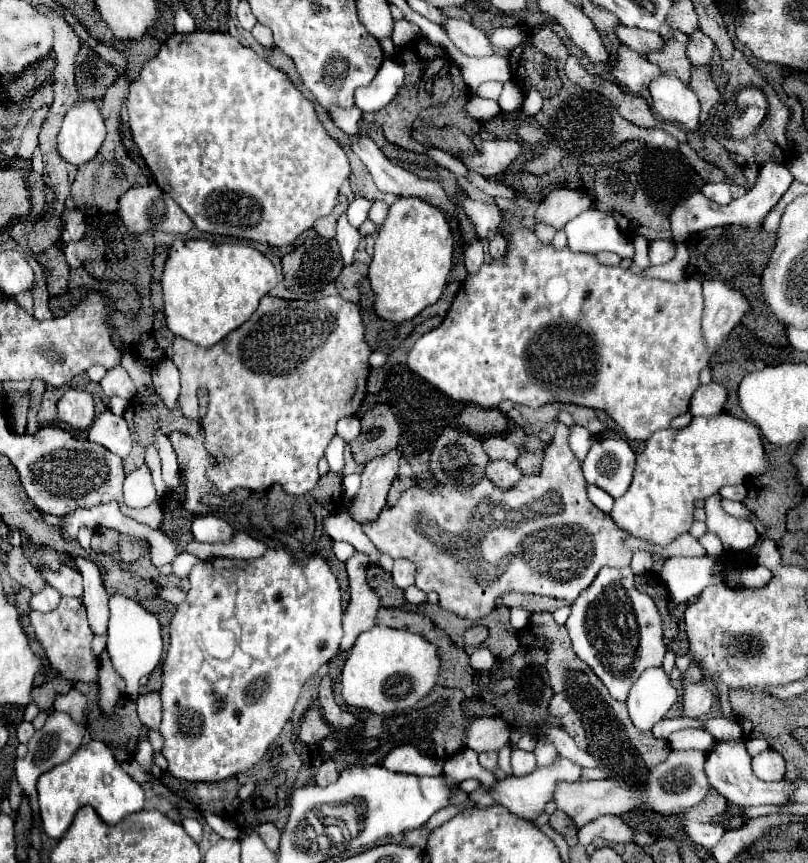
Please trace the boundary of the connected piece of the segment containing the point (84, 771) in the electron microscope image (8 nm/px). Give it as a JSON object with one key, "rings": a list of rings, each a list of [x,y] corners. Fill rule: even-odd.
{"rings":[[[97,739],[81,745],[69,761],[55,765],[51,771],[43,773],[37,781],[37,793],[41,803],[43,829],[53,839],[61,839],[65,835],[77,809],[83,805],[91,805],[105,823],[115,825],[129,813],[141,811],[145,801],[141,785],[121,769],[121,765],[113,757],[113,751]]]}

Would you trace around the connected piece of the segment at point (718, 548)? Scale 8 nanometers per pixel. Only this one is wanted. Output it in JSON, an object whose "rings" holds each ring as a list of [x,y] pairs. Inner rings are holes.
{"rings":[[[706,533],[700,539],[700,542],[708,555],[719,555],[723,552],[723,545],[720,539],[712,533]]]}

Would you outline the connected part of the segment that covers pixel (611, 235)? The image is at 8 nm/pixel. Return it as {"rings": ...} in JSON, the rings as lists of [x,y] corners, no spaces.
{"rings":[[[587,209],[571,219],[563,231],[567,233],[567,245],[577,253],[599,253],[613,251],[621,259],[633,259],[633,243],[619,229],[613,215],[599,209]]]}

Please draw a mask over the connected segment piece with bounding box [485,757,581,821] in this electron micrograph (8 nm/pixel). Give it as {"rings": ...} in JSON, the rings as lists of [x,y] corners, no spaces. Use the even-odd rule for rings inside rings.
{"rings":[[[559,757],[559,761],[551,767],[543,767],[543,769],[535,769],[531,775],[516,777],[507,776],[503,779],[495,779],[495,783],[491,787],[485,787],[487,793],[491,795],[491,799],[497,803],[497,805],[503,805],[507,807],[511,813],[527,819],[527,821],[533,821],[539,813],[543,813],[543,807],[547,801],[551,801],[551,795],[553,795],[553,787],[557,781],[577,781],[581,775],[581,767],[571,763],[569,759],[565,757]]]}

